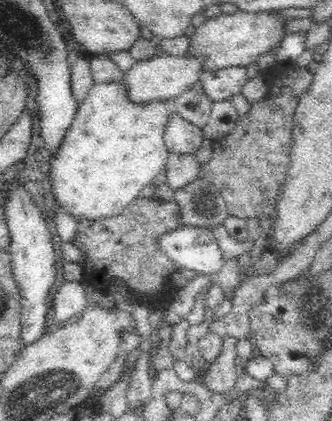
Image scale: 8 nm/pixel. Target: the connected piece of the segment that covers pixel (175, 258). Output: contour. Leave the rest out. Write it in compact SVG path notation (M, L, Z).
M176 225L159 232L155 240L158 251L176 268L216 274L223 265L220 249L210 229Z

